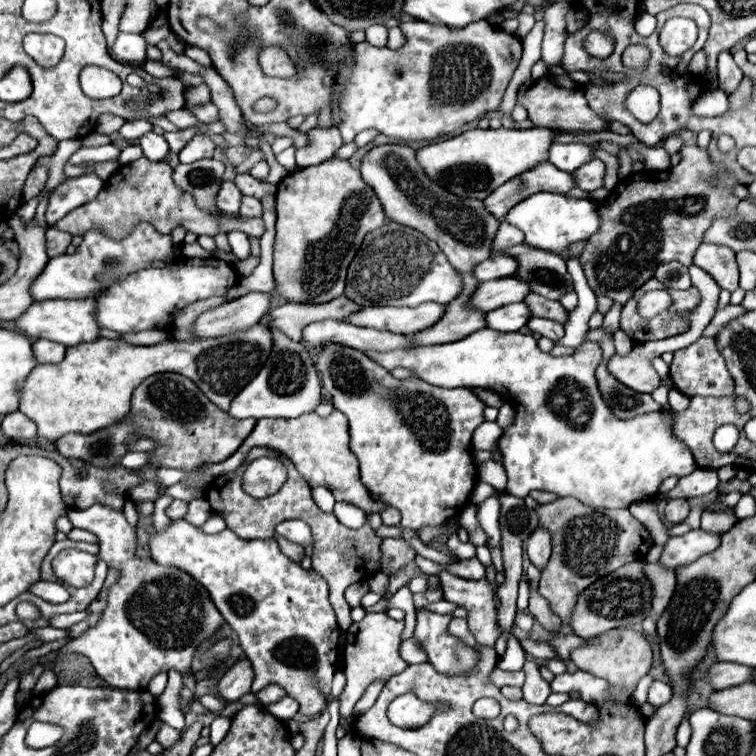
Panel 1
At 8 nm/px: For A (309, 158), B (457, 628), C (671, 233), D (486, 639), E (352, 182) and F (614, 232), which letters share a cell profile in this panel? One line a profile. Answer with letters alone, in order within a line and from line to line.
A
B
C F
D
E

